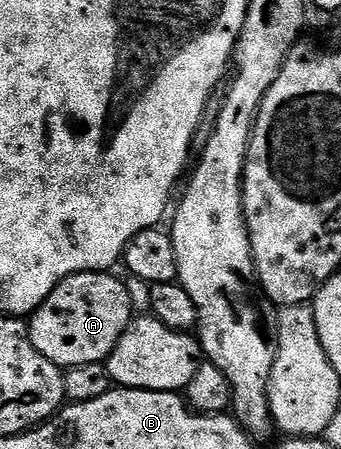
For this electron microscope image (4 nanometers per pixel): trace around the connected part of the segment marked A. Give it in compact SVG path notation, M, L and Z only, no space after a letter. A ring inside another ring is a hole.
M111 272L75 273L62 279L54 291L31 314L26 332L39 353L61 370L86 363L104 363L134 320L128 286Z

